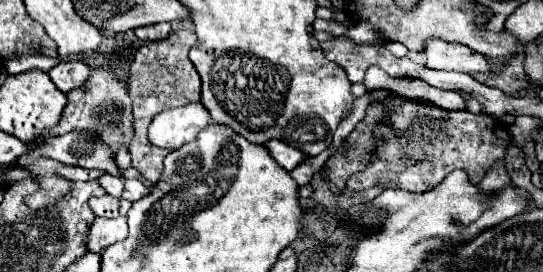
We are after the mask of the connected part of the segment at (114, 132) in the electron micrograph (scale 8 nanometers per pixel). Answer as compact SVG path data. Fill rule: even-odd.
M94 69L90 73L90 79L74 89L68 91L68 103L62 111L60 123L52 129L46 129L40 137L28 143L28 151L36 149L36 145L42 145L46 137L60 137L70 131L82 131L82 133L96 133L100 141L108 141L112 145L112 153L118 153L120 147L128 147L128 141L132 141L132 101L128 97L128 85L120 85L108 69Z

